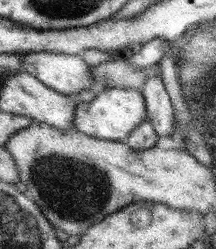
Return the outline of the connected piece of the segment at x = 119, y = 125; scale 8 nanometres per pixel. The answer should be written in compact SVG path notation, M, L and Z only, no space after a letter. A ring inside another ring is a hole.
M128 87L98 91L89 103L80 102L75 106L72 124L74 129L88 136L102 140L123 141L136 125L147 119L145 98L142 92Z

